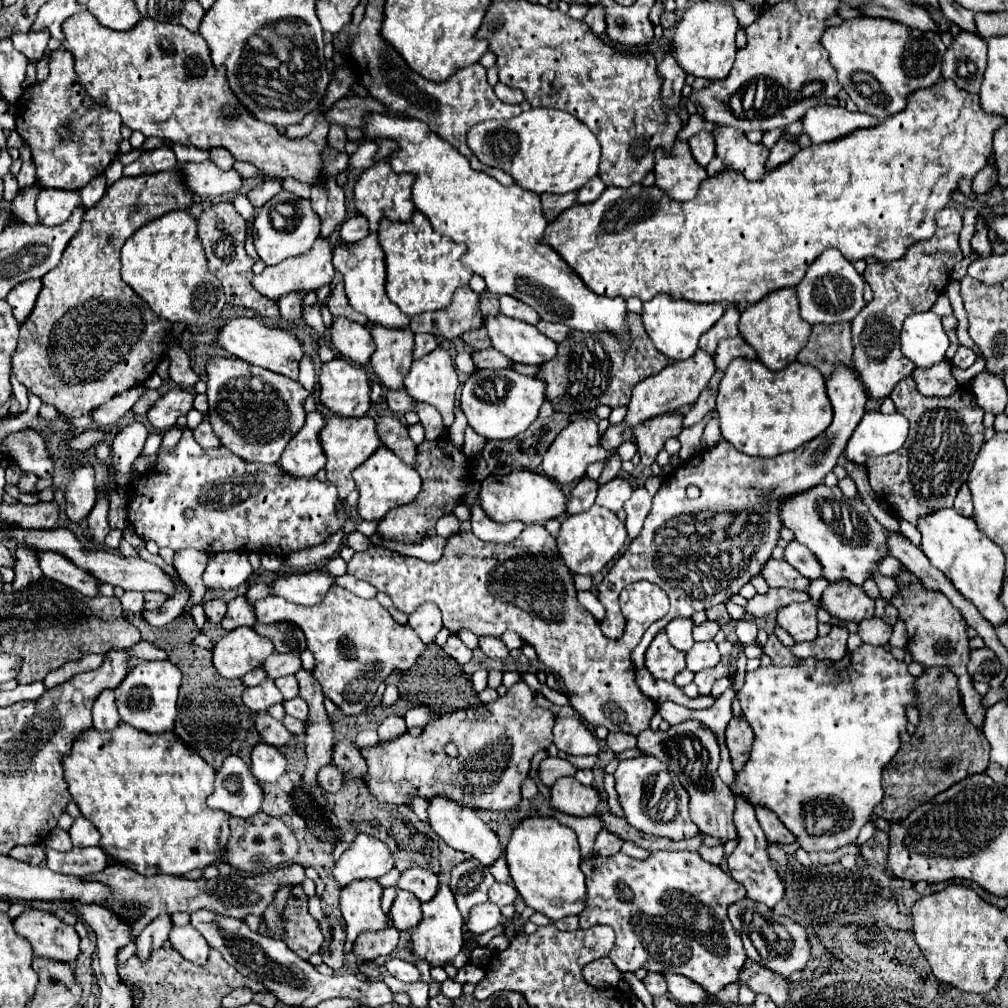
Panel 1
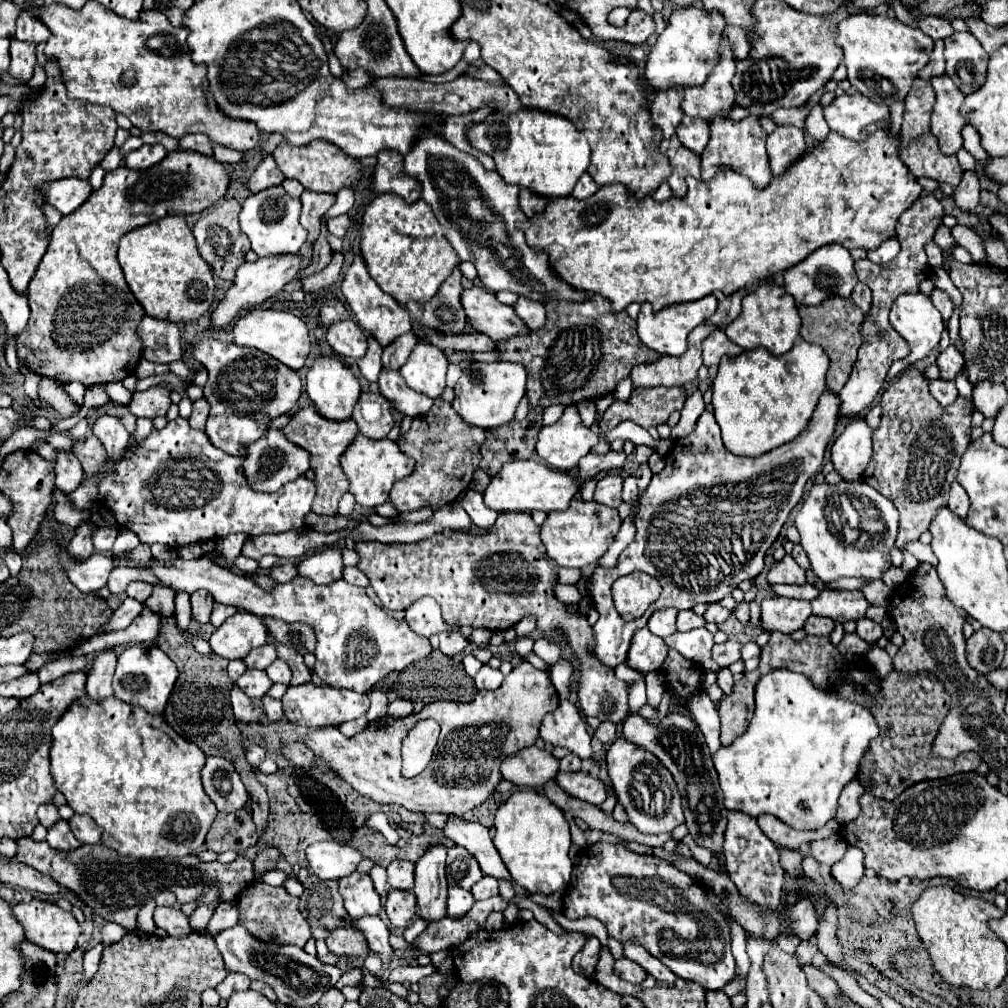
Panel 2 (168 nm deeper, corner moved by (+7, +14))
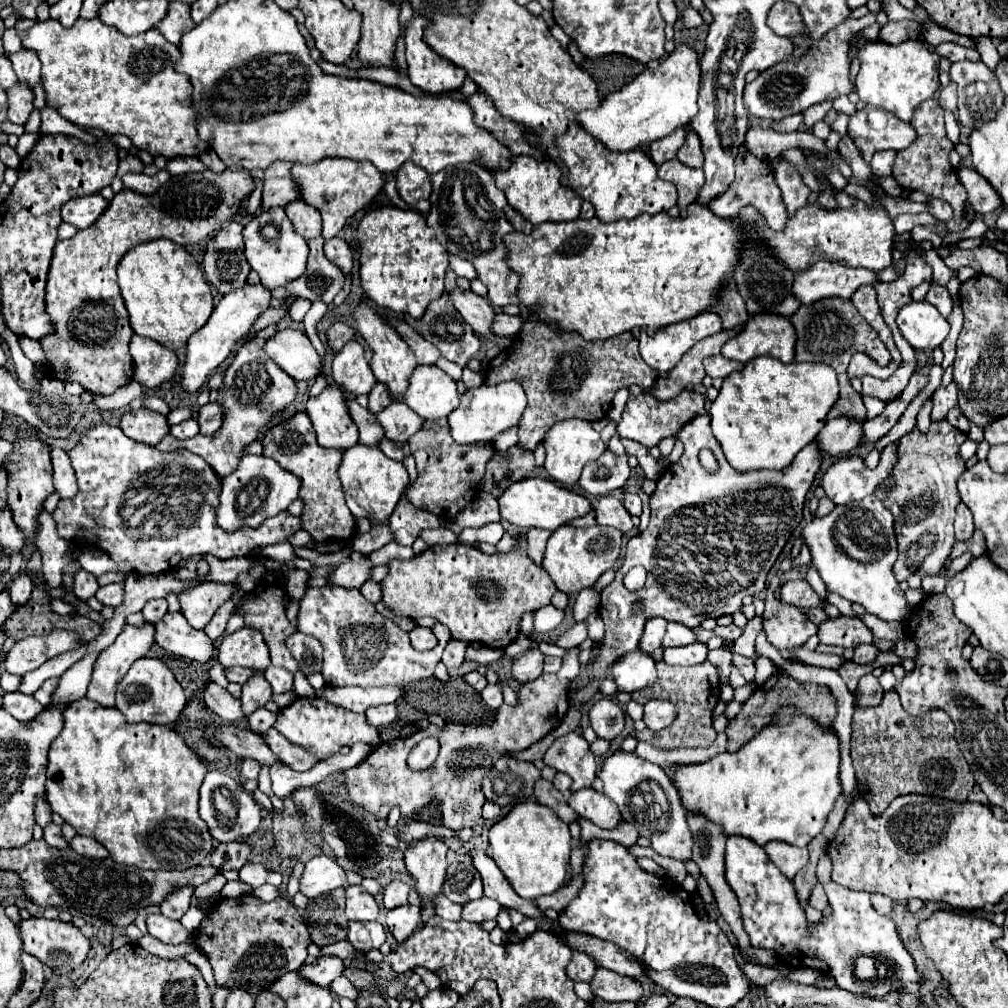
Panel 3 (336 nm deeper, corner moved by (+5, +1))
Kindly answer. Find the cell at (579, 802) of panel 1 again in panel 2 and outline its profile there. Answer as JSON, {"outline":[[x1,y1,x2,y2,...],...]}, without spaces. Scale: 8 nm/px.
{"outline":[[559,772,555,780,569,796,585,800,589,804,599,806,607,798,605,784,599,778,593,778,591,774,585,774,585,772,577,772,577,774]]}

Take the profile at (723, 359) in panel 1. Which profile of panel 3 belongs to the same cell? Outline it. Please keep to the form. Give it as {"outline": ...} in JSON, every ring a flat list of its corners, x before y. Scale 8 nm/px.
{"outline":[[715,355,715,357,707,357,705,361,703,361,703,365,705,365,705,371,707,371,707,375,709,377,727,377,729,373,733,373,733,371,741,371,743,369,743,365,741,363,735,363,735,361,731,361,731,359,727,359,727,357,723,357,723,355]]}

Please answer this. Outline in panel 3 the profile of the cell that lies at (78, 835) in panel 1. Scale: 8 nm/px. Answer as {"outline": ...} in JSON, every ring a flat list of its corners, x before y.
{"outline":[[75,835,73,839,71,839,71,849,75,851,75,853,79,853,79,855,85,855,85,857,91,857,91,859,103,859,103,857,107,857,109,853,107,853,107,849,99,843,99,841,95,841,95,839,91,839,91,837,83,837,83,835]]}

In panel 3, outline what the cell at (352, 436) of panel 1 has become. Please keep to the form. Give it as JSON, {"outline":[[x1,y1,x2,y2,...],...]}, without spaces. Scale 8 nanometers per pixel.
{"outline":[[297,413,285,423,267,431,267,435,263,437,263,445,265,445,265,451,263,451,265,457,275,459,283,469,295,473,301,479,299,497,305,501,303,515,301,515,303,529,309,531,315,541,351,539,357,533,355,517,345,505,343,489,337,477,343,451,331,451,331,449,319,447,315,439,315,431,311,427,311,419,305,413]]}

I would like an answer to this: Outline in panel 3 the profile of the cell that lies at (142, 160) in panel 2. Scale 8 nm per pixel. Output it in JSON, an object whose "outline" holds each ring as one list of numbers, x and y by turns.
{"outline":[[167,169,159,171,157,175,145,175,145,173,139,173,139,175,123,175,123,183,127,189,131,191,137,191,141,195,151,195,157,187,161,187,165,181,169,179,169,173]]}

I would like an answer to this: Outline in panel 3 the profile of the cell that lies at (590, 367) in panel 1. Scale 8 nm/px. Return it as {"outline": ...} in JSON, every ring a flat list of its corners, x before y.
{"outline":[[529,321,523,325,523,331,519,331,511,347,489,361,485,377,487,385,509,379,519,381,527,393,527,409,519,421,519,445,535,449,557,421,571,417,585,421,603,419,621,387,637,383,643,389,649,389,657,375,643,363,639,341,629,331,603,343,595,343,575,335,575,331,559,331,555,323]]}

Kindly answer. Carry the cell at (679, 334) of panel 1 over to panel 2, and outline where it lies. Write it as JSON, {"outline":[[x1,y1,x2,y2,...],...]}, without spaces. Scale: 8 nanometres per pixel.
{"outline":[[707,296,695,302,685,302,685,304,677,304,677,306,667,306,665,310,653,312,649,304,641,306,639,318,637,318,637,334,641,338,641,342,659,352,659,354,669,354,669,356,679,356,687,350,687,334,699,326,701,322,705,322,711,314,715,314,717,310,717,298,715,296]]}

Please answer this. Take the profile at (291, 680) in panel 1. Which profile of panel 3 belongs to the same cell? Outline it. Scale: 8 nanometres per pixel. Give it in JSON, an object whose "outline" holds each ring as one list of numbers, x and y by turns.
{"outline":[[267,667,265,669,265,679,271,683,273,693,287,693,293,689,293,673,289,673,283,667]]}

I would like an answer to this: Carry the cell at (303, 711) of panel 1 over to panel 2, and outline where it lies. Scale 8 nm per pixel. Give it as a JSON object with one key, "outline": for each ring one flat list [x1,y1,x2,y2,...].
{"outline":[[301,684,301,686,289,686,287,692,281,698,283,702,283,716,299,726,305,728,319,728,319,726,341,726,347,720,355,720,367,714,369,710,369,696,359,694,353,690,341,690,333,686,315,686,315,684]]}

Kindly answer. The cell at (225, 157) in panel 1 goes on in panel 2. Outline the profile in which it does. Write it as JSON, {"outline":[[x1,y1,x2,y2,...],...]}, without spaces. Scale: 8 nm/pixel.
{"outline":[[187,134,185,138,179,138,179,150,193,150,205,156,213,156,211,142,203,134]]}

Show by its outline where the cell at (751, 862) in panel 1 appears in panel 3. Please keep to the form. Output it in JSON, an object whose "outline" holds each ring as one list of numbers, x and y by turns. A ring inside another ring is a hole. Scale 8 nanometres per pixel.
{"outline":[[741,835,727,837,725,877,739,897,743,927,749,933,753,947,773,949,795,969,819,969,825,975,835,977,837,987,871,997,883,997,887,991,901,989,901,979,919,979,915,963,903,947,893,921,873,909,869,893,851,891,831,881,827,885,827,897,829,905,833,907,833,917,821,919,815,927,807,927,805,911,799,907,793,883,781,875,771,859,767,859,763,847],[855,955,883,955,883,959,891,959,891,963,895,963,895,983,859,983,859,979,855,979]]}

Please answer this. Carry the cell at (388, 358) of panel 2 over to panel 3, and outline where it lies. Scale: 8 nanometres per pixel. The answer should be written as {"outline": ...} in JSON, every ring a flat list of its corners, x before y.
{"outline":[[377,383,373,389,371,389,371,393,369,393,369,409,371,409,371,413,379,413,381,409,385,409,387,405,391,405,393,403,393,399,391,399,391,393,383,387,383,383]]}

